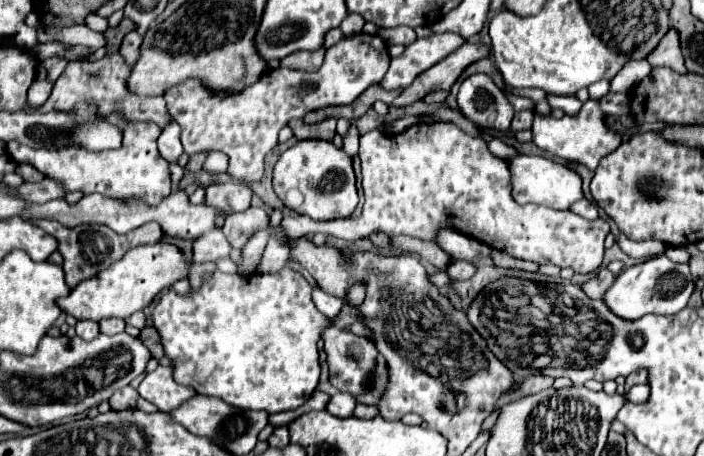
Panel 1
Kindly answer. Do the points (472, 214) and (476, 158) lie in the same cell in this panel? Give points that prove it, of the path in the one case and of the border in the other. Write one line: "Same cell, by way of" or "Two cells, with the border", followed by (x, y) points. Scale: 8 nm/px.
Same cell, by way of (482, 206)

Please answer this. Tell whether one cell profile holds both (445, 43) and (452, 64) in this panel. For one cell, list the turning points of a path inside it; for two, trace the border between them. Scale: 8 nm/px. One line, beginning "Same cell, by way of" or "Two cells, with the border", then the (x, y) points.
Two cells, with the border (399, 91), (409, 87), (423, 71), (430, 69), (435, 63), (440, 63), (441, 59), (445, 59), (447, 55), (461, 47), (462, 43)

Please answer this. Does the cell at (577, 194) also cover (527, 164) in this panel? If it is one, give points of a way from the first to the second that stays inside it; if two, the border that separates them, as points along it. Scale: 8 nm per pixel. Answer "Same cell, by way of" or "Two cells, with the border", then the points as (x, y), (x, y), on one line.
Same cell, by way of (550, 176)

